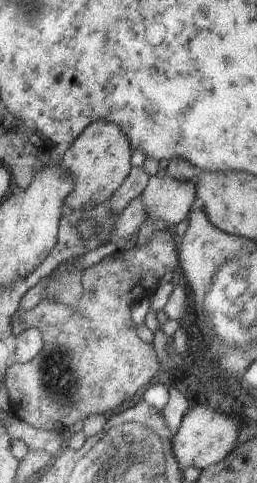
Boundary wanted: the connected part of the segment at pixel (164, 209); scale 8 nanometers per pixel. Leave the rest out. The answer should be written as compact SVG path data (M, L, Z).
M168 175L150 176L142 190L141 202L146 219L160 219L167 226L176 226L189 215L194 197L194 181L178 181Z

